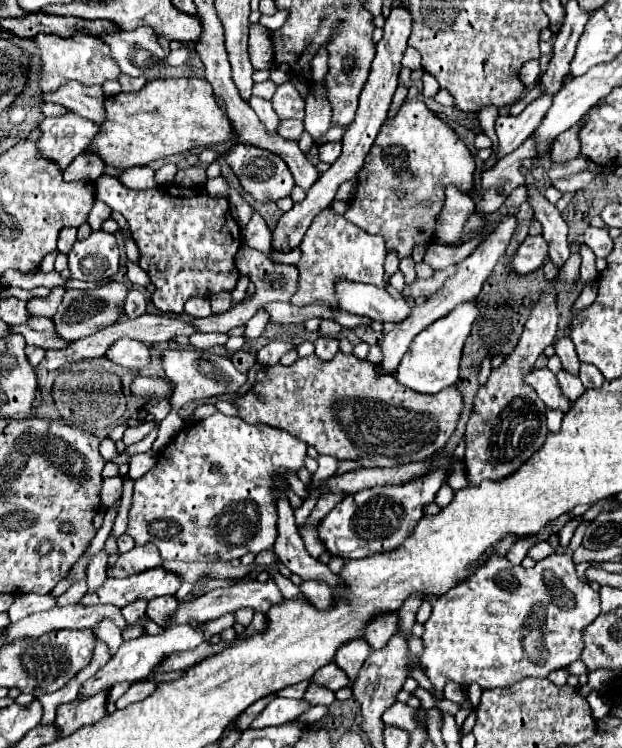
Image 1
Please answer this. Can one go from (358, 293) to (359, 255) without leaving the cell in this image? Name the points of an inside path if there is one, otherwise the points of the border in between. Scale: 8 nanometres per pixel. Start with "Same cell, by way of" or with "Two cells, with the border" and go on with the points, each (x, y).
Two cells, with the border (339, 309), (338, 297), (336, 296), (336, 286), (343, 281), (372, 284), (372, 286), (383, 288), (395, 300), (398, 300), (398, 298), (403, 297)

